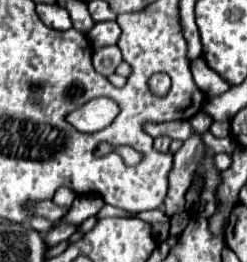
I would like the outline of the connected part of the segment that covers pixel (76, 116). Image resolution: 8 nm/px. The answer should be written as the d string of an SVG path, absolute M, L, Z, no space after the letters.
M99 97L99 99L85 103L81 109L69 113L67 121L83 133L93 133L93 131L99 131L111 125L117 113L119 113L119 107L115 101L107 97Z

